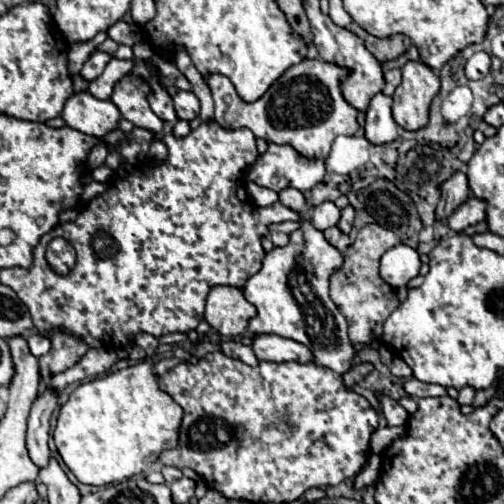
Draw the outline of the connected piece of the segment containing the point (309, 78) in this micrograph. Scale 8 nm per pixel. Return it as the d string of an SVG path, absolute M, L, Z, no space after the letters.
M304 59L292 65L258 101L244 103L230 85L228 77L218 73L204 75L206 85L212 91L216 103L216 123L222 129L250 129L256 137L276 143L292 145L300 155L308 159L326 159L332 141L338 135L354 135L358 129L358 111L350 107L342 93L340 81L346 77L346 69L320 59Z

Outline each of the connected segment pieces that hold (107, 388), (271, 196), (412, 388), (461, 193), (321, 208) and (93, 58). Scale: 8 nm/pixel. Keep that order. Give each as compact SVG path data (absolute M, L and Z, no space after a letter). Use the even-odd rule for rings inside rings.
M142 361L80 383L60 407L54 441L66 467L80 483L108 485L142 473L158 453L174 449L180 421L182 407L158 389L152 363Z
M248 181L246 183L246 189L248 189L250 201L254 201L258 207L266 207L266 205L272 205L272 203L278 201L278 193L276 191L266 189L266 187L260 187L254 181Z
M416 377L406 379L402 387L414 399L422 399L422 397L442 397L442 395L446 395L446 389L442 389L442 385L430 385L430 383L418 381Z
M454 173L444 185L442 185L442 199L436 207L436 215L442 223L448 221L448 217L468 199L468 179L464 173Z
M326 201L322 205L316 205L312 209L312 225L318 231L326 231L326 229L334 227L338 221L340 221L340 209L330 201Z
M96 51L94 55L90 55L90 59L86 61L88 67L84 65L84 69L80 71L80 75L82 75L86 81L94 81L94 79L104 71L104 67L106 67L108 61L110 61L110 55ZM84 71L86 71L86 73L84 73Z

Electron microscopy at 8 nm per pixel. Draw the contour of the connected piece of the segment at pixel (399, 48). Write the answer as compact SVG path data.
M352 23L352 31L366 43L366 49L380 61L380 63L386 63L386 61L392 61L396 57L400 57L402 53L406 53L406 49L412 45L412 41L406 37L406 35L394 35L390 39L378 39L370 33L366 33L360 25Z

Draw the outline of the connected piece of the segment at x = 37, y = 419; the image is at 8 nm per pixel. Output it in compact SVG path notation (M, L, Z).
M48 387L32 405L30 417L28 417L28 431L26 431L26 447L30 453L30 459L38 467L46 467L50 461L50 449L48 449L48 437L50 437L50 415L58 407L60 391Z

